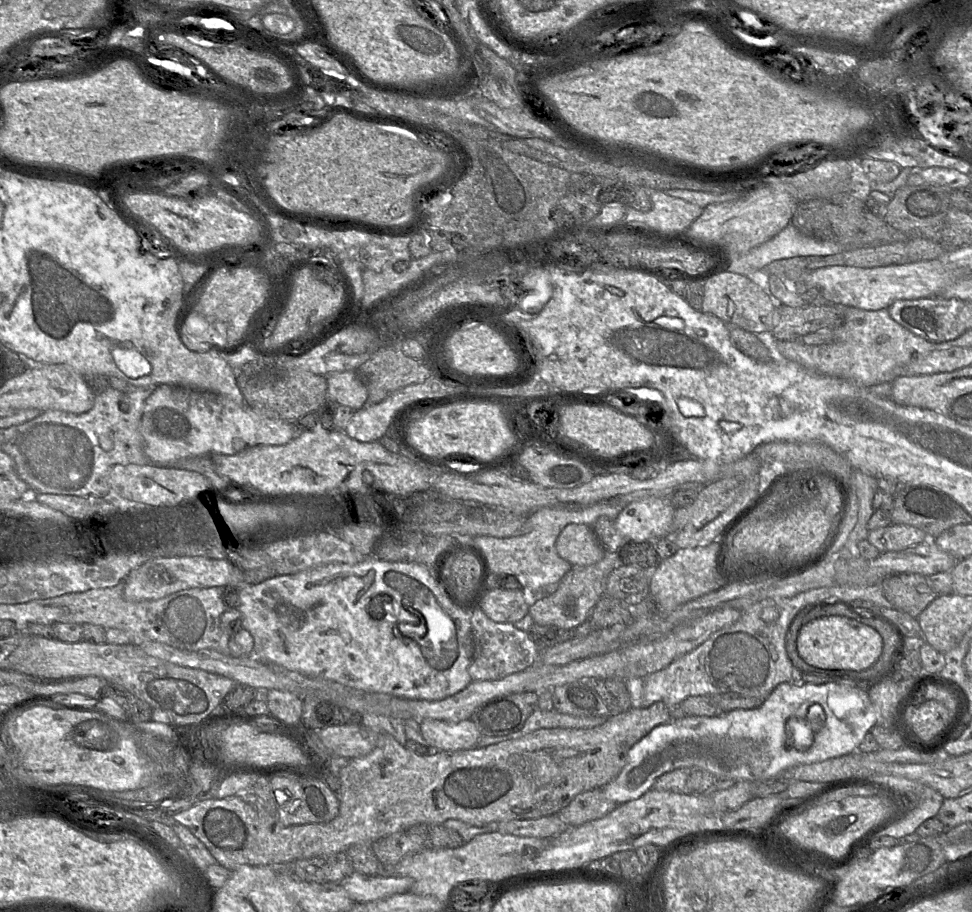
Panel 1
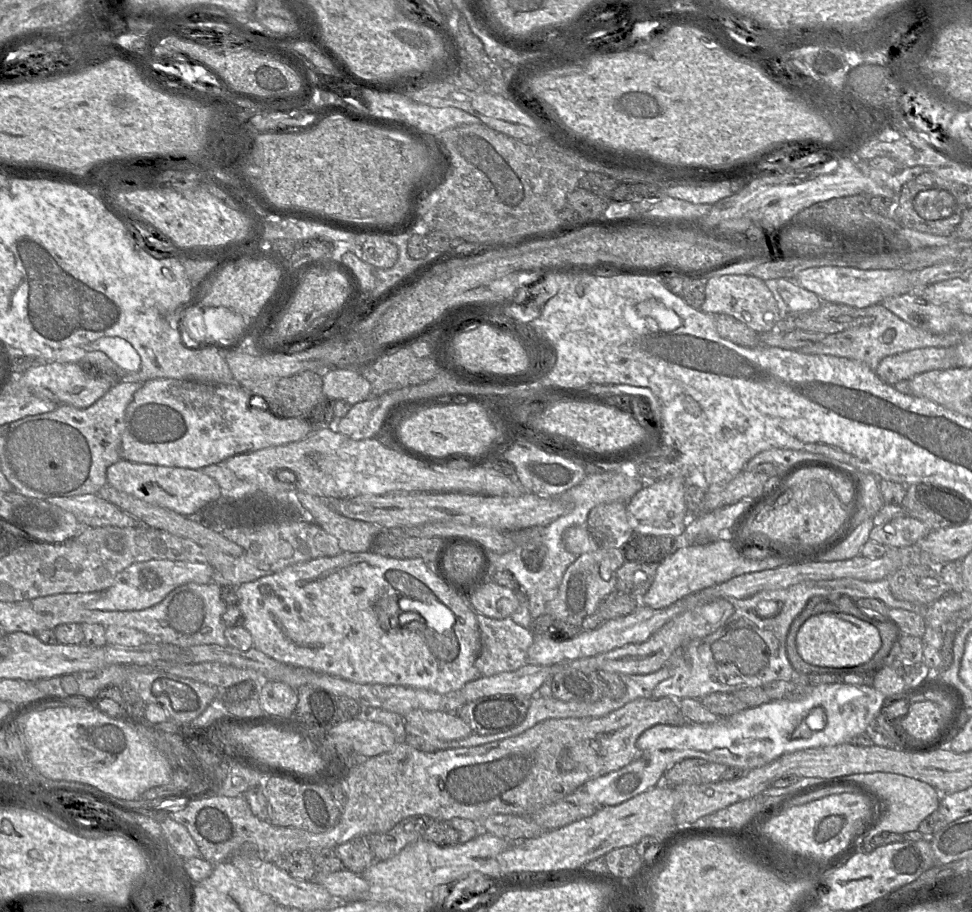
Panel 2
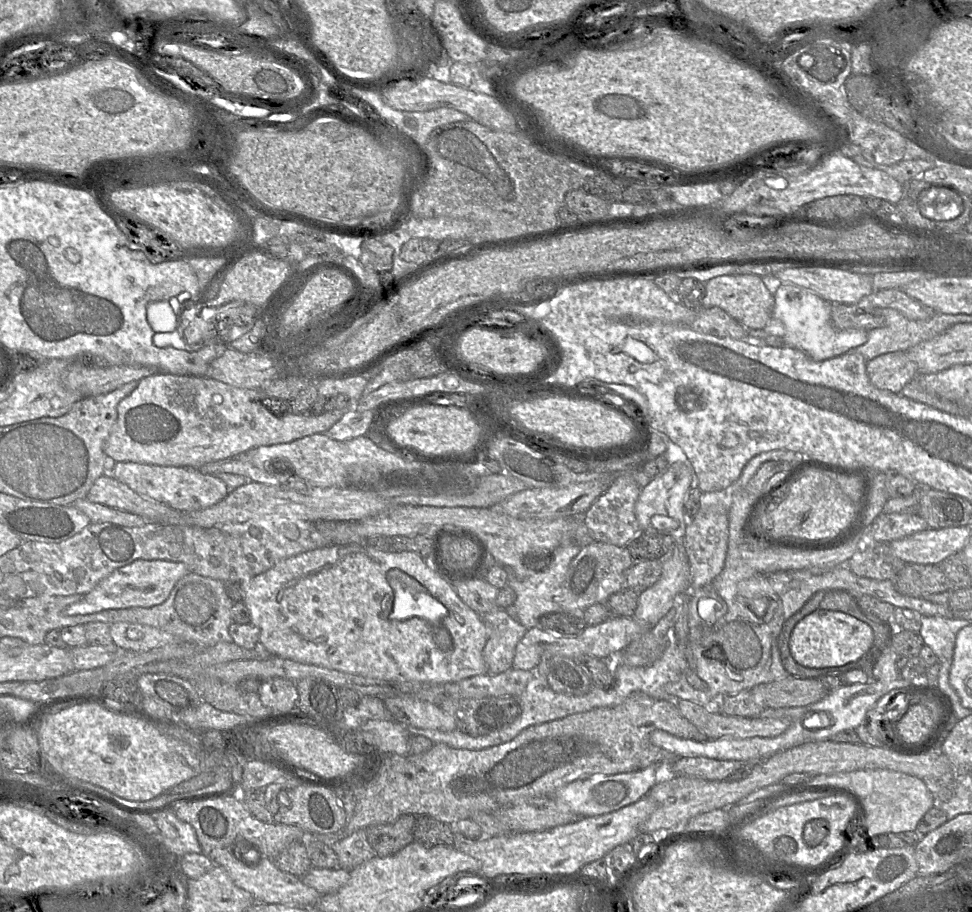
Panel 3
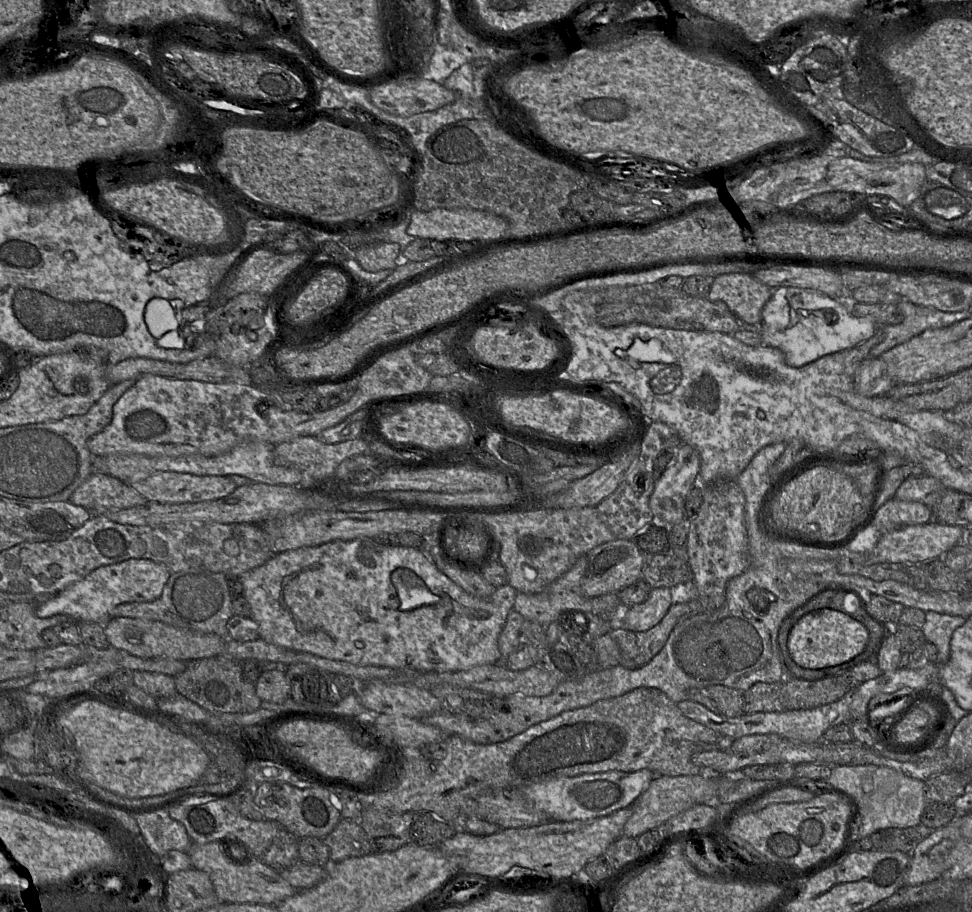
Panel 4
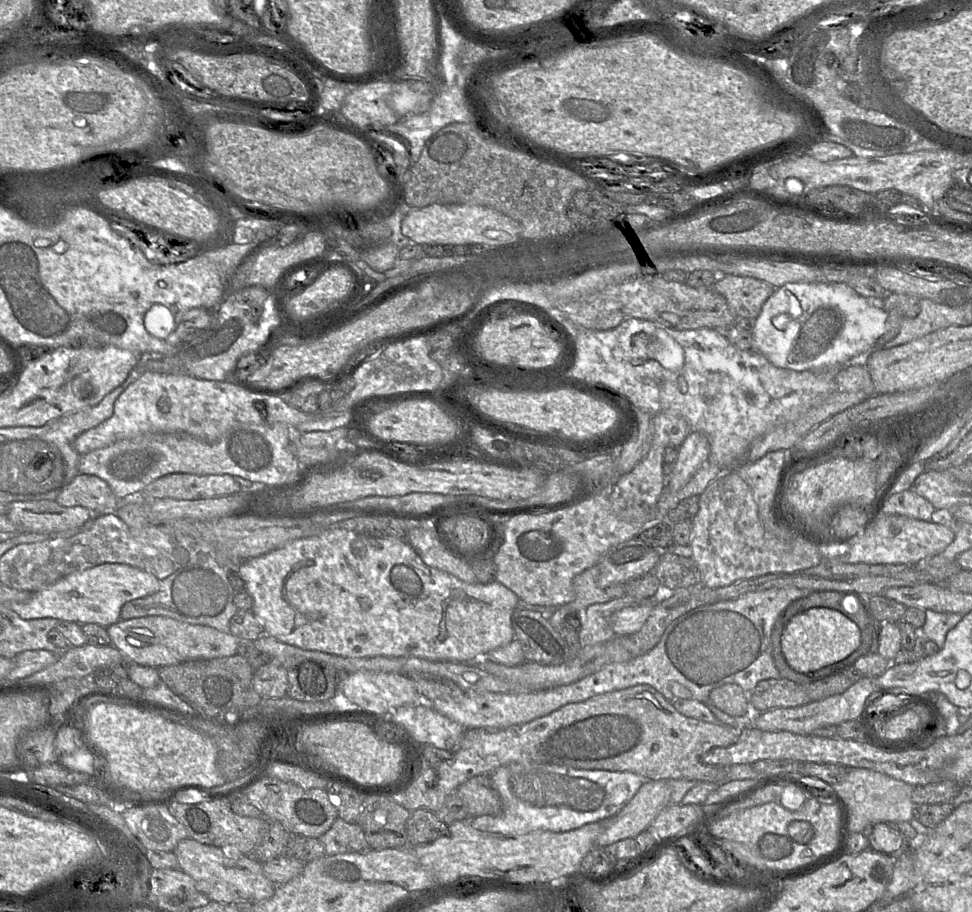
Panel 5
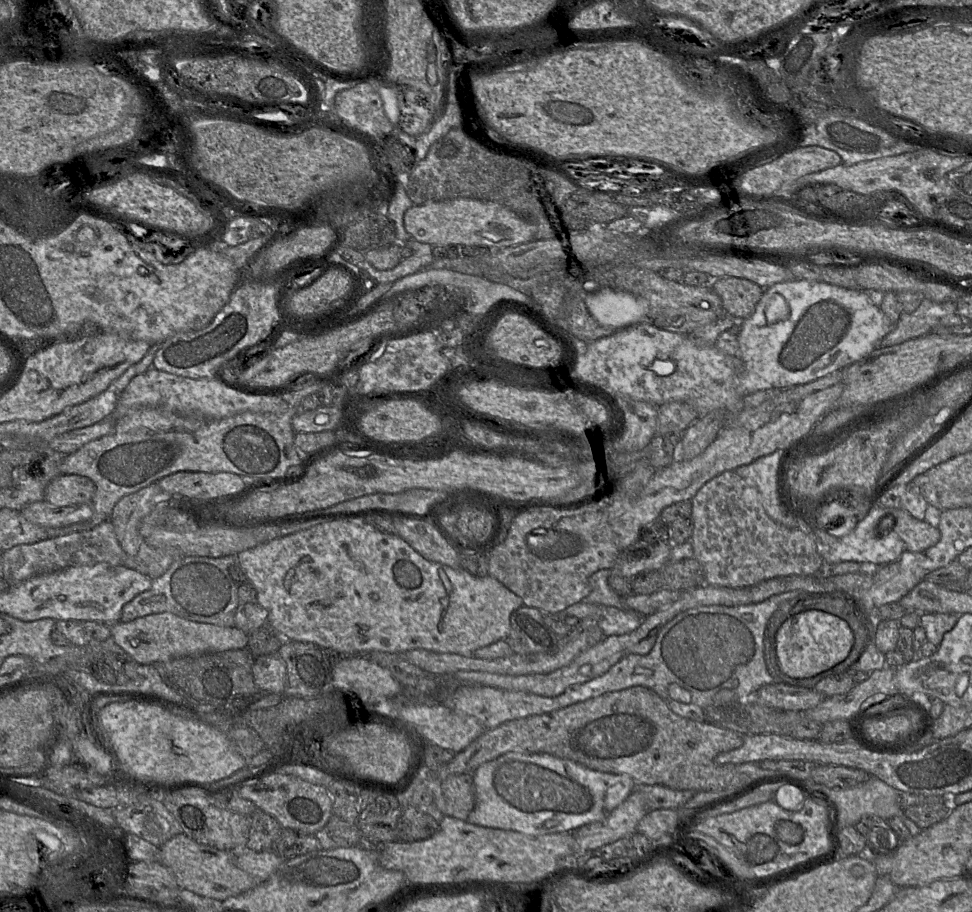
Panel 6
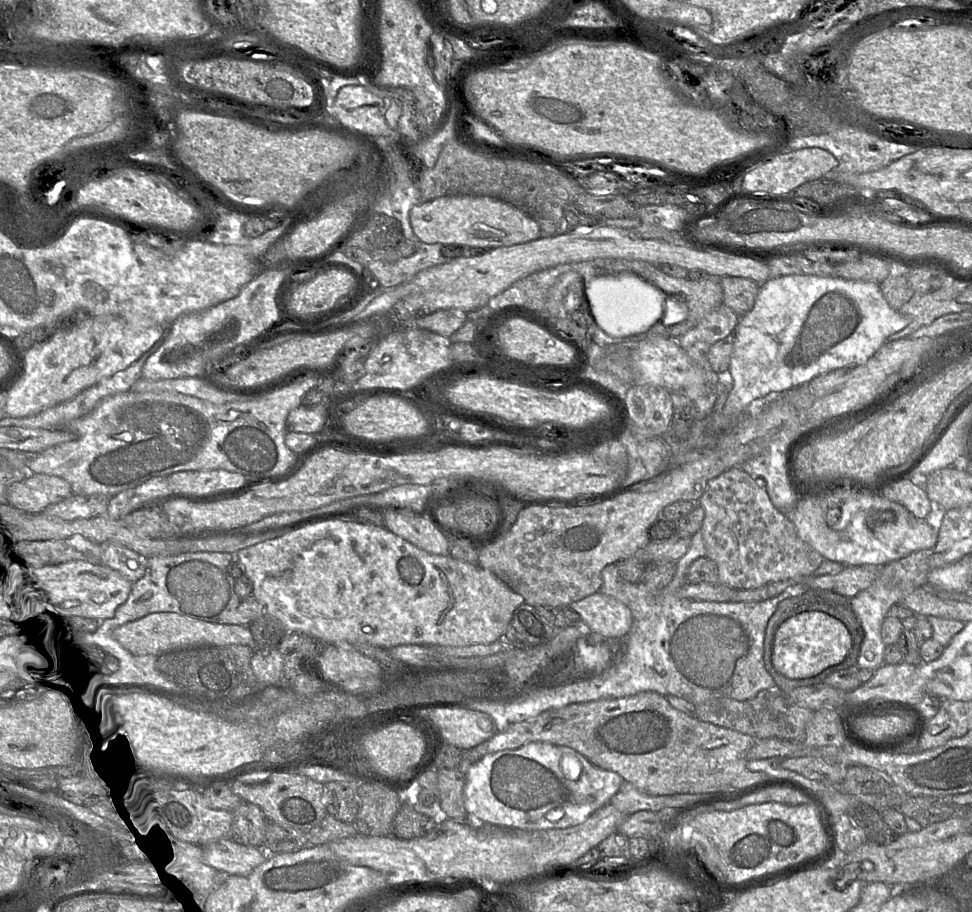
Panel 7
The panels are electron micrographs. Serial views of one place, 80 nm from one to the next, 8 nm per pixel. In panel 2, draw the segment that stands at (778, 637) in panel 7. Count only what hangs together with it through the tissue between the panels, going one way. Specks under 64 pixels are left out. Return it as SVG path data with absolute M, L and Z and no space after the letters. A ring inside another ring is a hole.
M821 613L809 617L796 635L796 650L808 664L827 668L856 667L870 661L881 647L878 630L844 613Z

